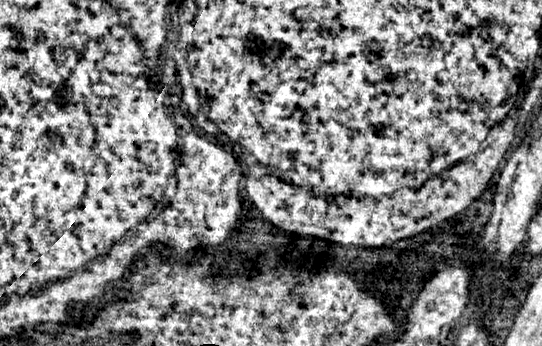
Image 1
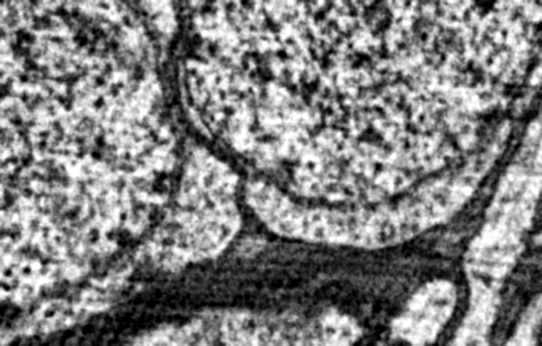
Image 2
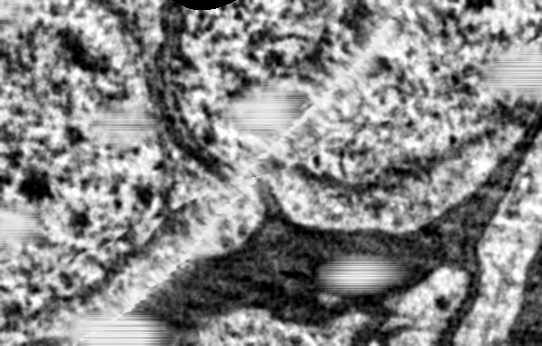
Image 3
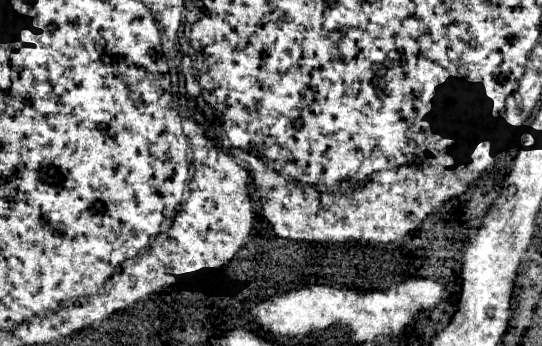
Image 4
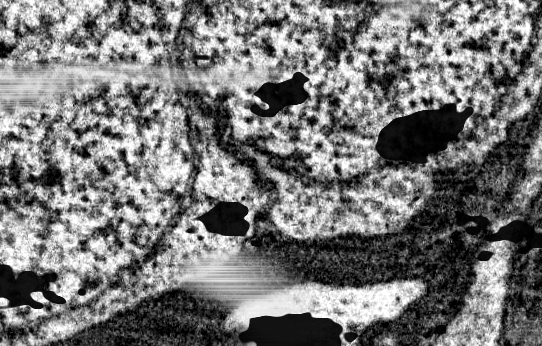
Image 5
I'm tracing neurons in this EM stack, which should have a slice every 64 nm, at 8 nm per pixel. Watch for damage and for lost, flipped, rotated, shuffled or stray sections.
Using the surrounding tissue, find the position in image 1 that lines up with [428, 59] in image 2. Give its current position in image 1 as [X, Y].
[434, 50]

